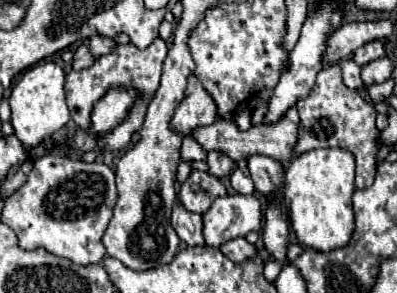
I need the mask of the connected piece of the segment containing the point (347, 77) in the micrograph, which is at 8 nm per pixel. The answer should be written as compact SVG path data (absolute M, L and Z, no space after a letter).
M345 61L341 65L343 69L343 81L349 89L361 89L363 87L363 81L361 81L361 67L355 63L355 61Z

